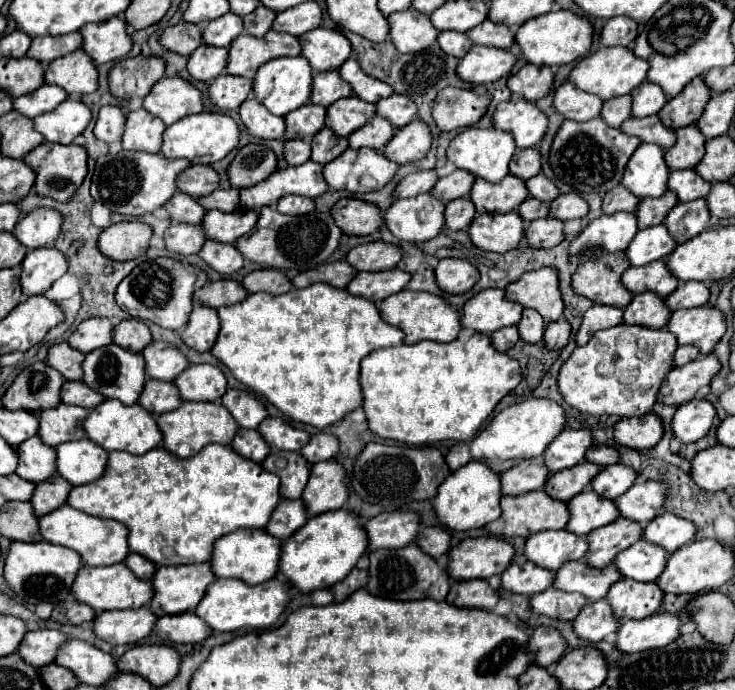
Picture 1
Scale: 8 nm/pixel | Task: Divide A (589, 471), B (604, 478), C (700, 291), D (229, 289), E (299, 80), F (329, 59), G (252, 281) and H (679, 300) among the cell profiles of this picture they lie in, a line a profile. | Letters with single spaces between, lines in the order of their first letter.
A
B
C H
D
E
F
G

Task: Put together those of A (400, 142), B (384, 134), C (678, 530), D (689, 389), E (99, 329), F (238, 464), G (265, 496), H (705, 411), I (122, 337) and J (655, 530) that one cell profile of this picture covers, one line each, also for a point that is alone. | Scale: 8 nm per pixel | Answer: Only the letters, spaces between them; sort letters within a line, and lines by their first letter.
A
B
C J
D
E
F G
H
I

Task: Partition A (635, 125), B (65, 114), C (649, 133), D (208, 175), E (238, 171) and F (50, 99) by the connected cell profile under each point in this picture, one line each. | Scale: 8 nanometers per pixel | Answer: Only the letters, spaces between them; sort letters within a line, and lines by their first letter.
A C
B
D
E
F

